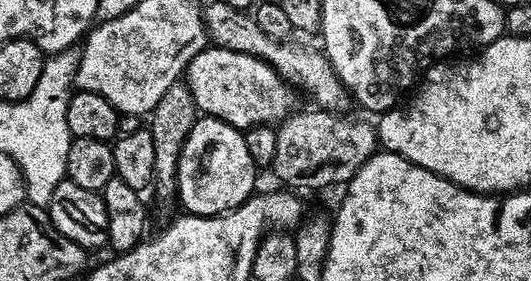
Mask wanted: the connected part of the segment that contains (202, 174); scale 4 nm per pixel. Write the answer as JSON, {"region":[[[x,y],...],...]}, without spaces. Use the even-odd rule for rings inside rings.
{"region":[[[202,116],[192,132],[188,132],[188,140],[180,152],[176,198],[182,201],[181,209],[188,214],[201,214],[204,218],[227,214],[255,193],[254,173],[256,167],[248,152],[245,133],[218,118]]]}

